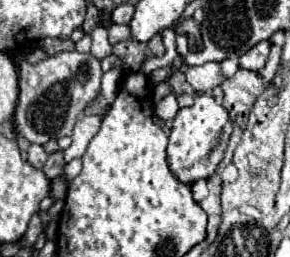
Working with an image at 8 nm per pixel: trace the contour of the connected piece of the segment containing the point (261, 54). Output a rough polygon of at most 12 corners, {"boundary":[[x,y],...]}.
{"boundary":[[269,40],[259,42],[239,58],[241,68],[263,68],[271,48]]}

